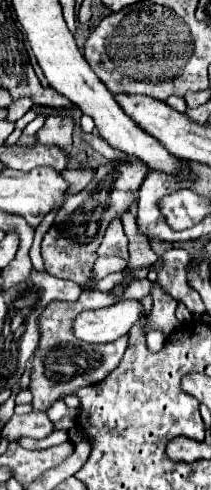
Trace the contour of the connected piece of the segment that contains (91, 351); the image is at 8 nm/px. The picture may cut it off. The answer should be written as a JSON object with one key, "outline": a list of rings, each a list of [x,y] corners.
{"outline":[[[89,291],[83,292],[79,300],[73,304],[49,304],[45,312],[41,314],[41,344],[33,356],[33,376],[31,376],[31,394],[33,394],[33,410],[43,412],[47,410],[59,396],[71,394],[77,388],[93,386],[107,378],[121,362],[123,352],[127,348],[129,334],[121,336],[113,344],[87,344],[81,340],[75,340],[71,332],[71,324],[75,320],[75,314],[87,310],[96,310],[112,306],[121,300],[121,297],[110,295],[107,292]]]}

